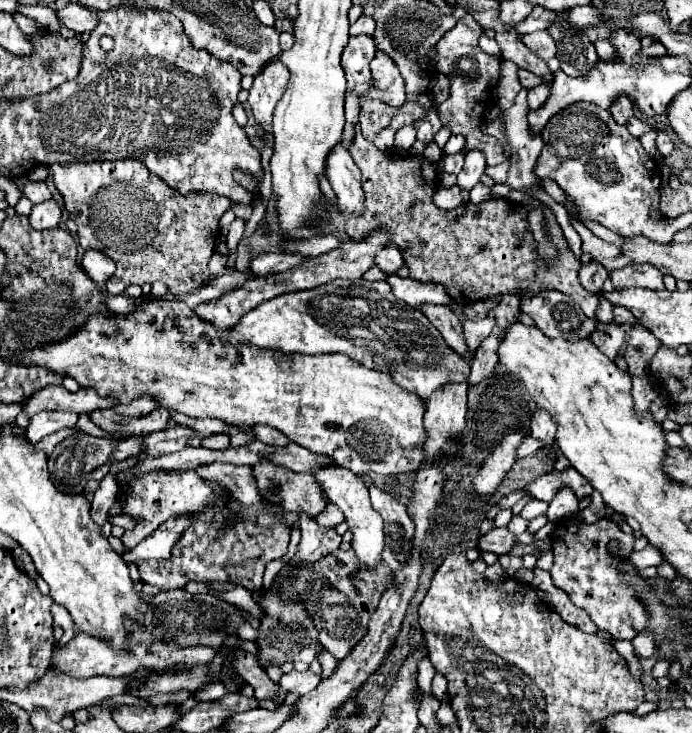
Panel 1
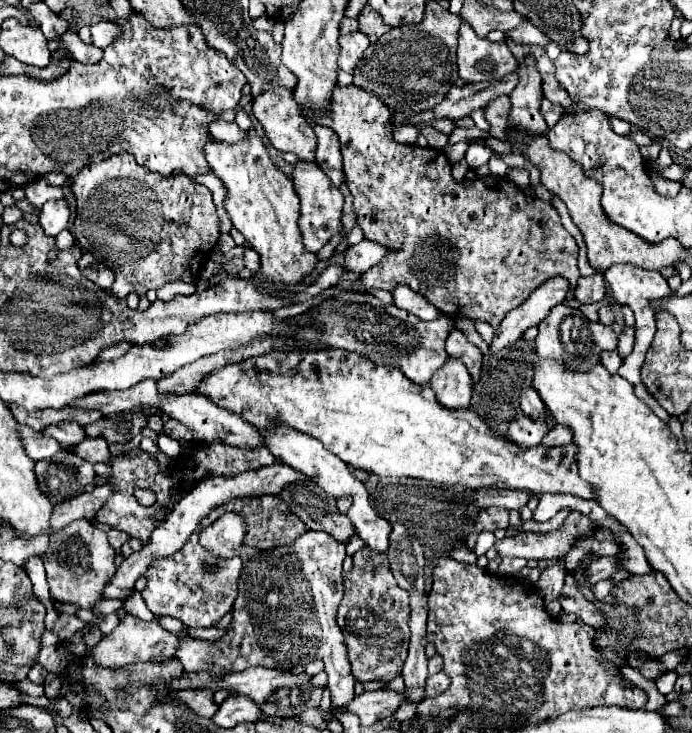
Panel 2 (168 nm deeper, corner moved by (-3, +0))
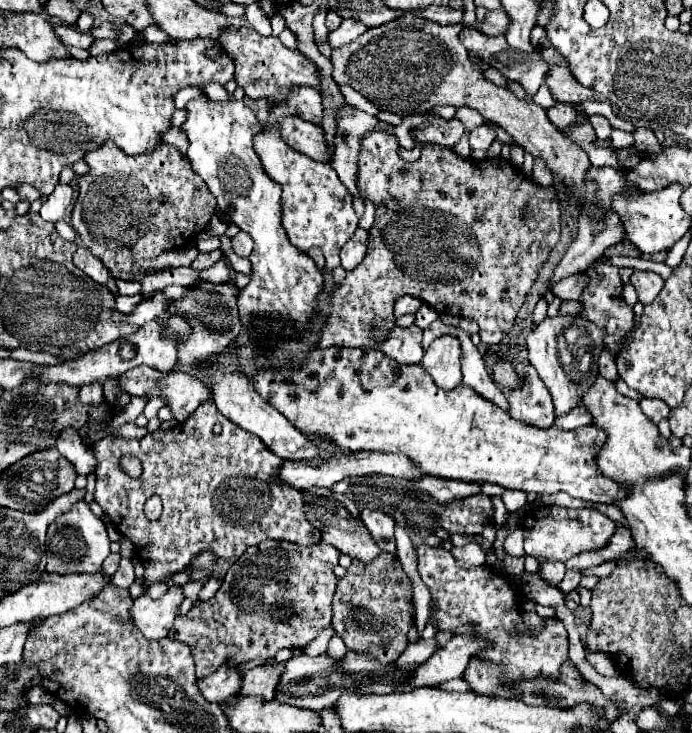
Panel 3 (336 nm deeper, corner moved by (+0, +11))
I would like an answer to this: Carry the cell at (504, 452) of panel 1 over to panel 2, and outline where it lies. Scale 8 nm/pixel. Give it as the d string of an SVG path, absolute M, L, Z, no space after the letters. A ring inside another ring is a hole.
M521 417L521 419L515 419L511 425L509 425L509 431L507 431L507 439L511 443L515 443L517 447L535 447L541 443L543 435L547 433L549 429L545 427L545 423L537 423L529 417Z

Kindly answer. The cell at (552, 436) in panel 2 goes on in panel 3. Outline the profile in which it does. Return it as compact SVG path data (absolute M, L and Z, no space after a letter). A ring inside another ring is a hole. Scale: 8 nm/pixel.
M582 404L578 408L574 408L574 412L570 412L570 416L556 418L556 426L558 428L568 428L568 430L574 430L574 428L580 428L580 426L588 426L588 424L592 424L592 414Z

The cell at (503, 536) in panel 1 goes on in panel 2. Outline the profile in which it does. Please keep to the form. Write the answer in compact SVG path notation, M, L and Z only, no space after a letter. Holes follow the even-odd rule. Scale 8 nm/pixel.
M571 511L565 525L551 533L517 533L495 541L499 557L523 557L523 559L561 559L567 555L573 541L595 529L593 521L579 511Z

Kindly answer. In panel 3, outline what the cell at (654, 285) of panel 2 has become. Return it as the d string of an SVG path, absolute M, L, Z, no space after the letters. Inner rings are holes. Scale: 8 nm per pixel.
M636 270L632 274L630 282L634 284L634 288L638 292L638 300L642 304L652 302L660 294L660 290L664 286L664 280L662 280L660 274L656 274L656 272L640 272L640 270Z

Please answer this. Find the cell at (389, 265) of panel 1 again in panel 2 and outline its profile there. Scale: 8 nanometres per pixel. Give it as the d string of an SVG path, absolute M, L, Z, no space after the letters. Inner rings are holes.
M361 241L357 245L351 245L345 255L345 267L357 273L365 273L373 265L381 263L389 255L387 247L381 247L379 243L373 241Z

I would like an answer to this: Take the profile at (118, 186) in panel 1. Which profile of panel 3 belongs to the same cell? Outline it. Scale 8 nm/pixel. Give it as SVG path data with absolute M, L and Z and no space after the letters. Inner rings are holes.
M104 142L100 148L88 152L84 160L90 166L90 172L80 176L80 196L72 210L70 224L82 244L104 262L112 276L122 280L128 280L134 260L156 258L162 252L178 250L180 238L182 248L190 248L196 236L204 232L212 212L216 210L214 196L208 192L206 184L202 184L202 178L192 172L188 160L176 146L158 144L142 156L126 156L116 144Z

